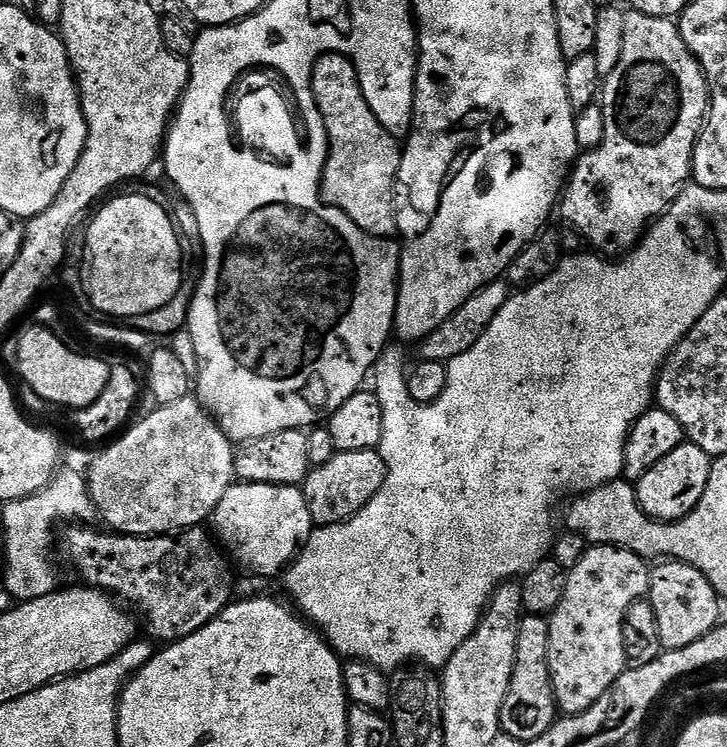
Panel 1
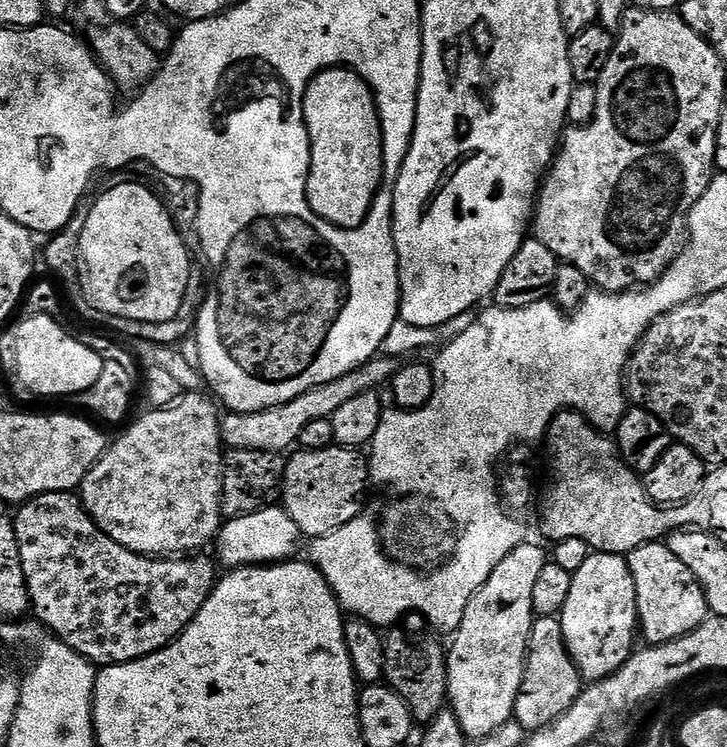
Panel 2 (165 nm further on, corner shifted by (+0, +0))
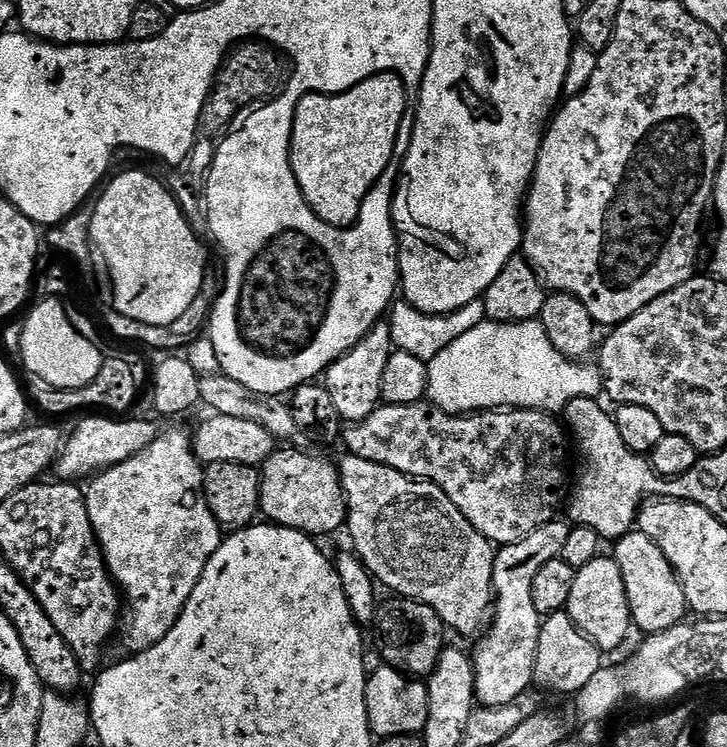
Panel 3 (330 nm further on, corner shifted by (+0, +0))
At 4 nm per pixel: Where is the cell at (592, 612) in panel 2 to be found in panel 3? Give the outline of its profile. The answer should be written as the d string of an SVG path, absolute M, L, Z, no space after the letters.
M597 558L576 569L574 590L570 590L570 602L566 611L569 618L596 643L601 653L608 654L623 646L628 628L631 629L633 623L626 586L622 582L622 570L618 570L615 559L604 559Z

